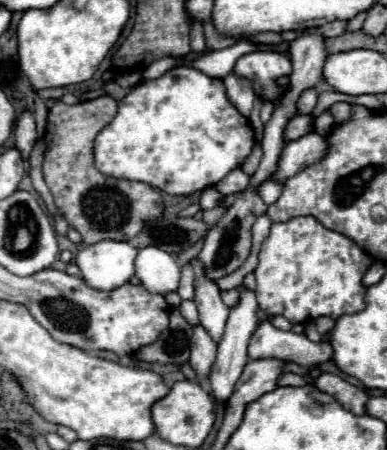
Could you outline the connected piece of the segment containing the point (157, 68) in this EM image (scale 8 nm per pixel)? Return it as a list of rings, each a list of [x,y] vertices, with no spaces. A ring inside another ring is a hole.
[[[162,57],[162,59],[154,61],[152,65],[148,65],[146,69],[142,69],[142,79],[144,79],[144,81],[146,81],[146,79],[156,79],[156,77],[160,77],[162,73],[170,71],[172,67],[176,67],[176,65],[180,65],[180,59],[176,59],[176,57]]]

